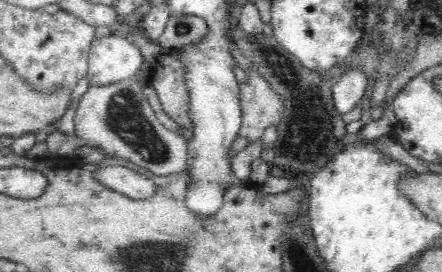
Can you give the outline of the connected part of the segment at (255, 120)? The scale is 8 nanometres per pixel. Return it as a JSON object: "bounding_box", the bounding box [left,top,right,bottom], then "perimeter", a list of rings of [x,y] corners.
{"bounding_box":[239,69,283,144],"perimeter":[[[253,69],[246,74],[247,80],[240,84],[240,101],[243,111],[241,132],[239,137],[249,140],[249,144],[261,139],[268,126],[279,124],[283,112],[283,99],[275,93],[273,87]]]}

